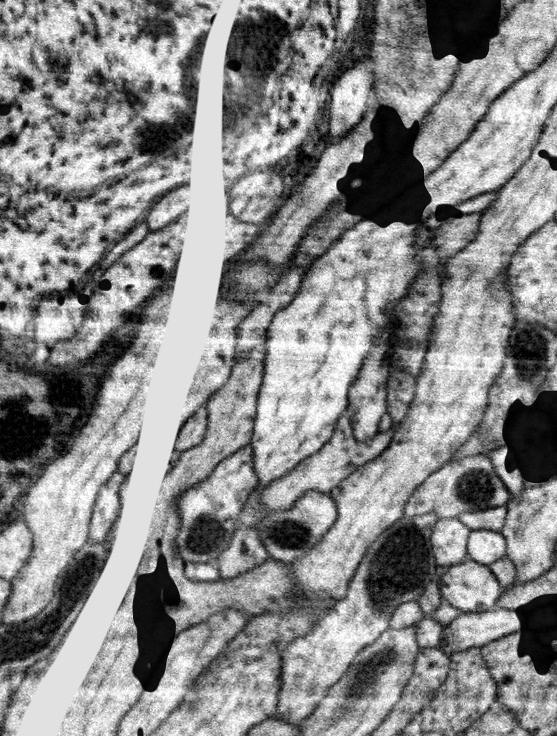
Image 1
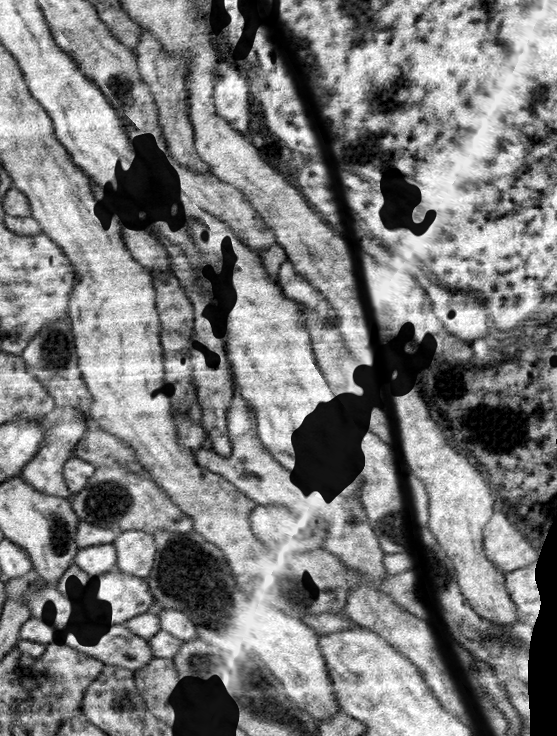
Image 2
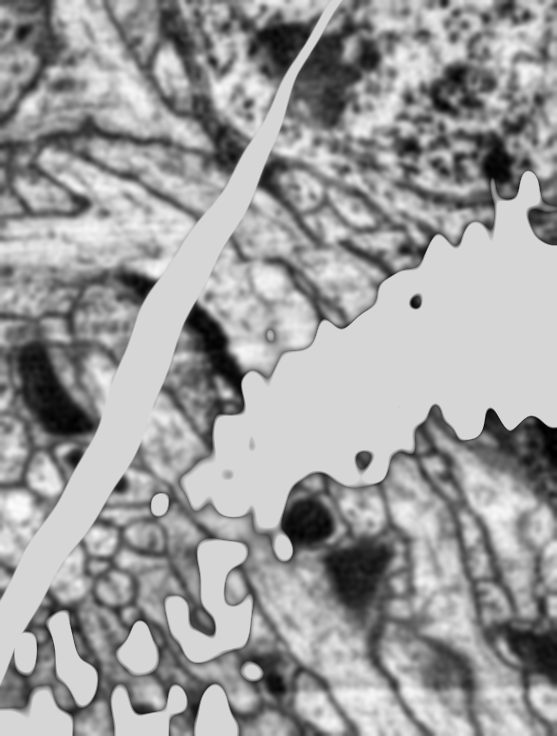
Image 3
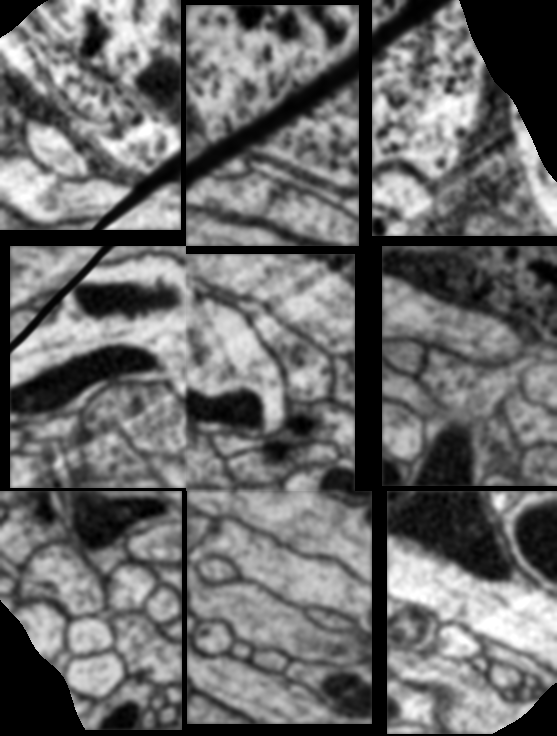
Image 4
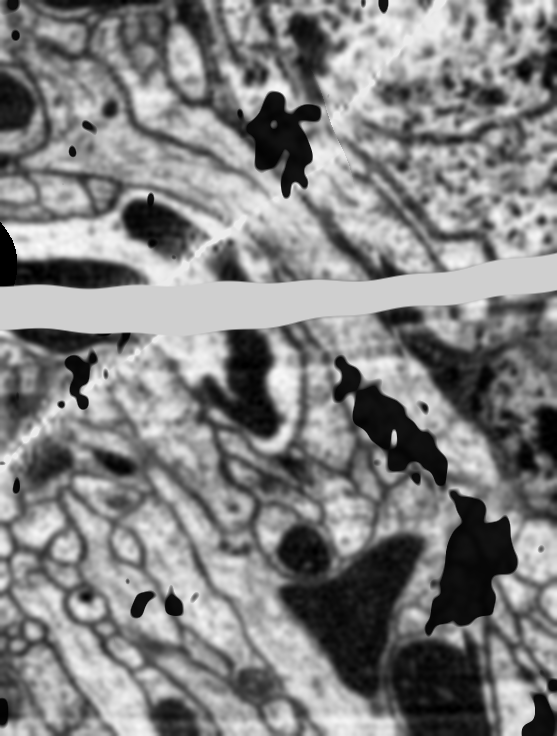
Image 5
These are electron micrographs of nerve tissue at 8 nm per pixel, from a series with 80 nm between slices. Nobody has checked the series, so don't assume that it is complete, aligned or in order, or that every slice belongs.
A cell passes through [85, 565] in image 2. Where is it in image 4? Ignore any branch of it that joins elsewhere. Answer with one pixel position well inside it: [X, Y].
[165, 606]

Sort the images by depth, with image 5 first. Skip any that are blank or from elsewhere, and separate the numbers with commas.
5, 4, 3, 1, 2

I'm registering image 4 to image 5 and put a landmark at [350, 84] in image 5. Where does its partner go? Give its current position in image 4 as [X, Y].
[218, 127]

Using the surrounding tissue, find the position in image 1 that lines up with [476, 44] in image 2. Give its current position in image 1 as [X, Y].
[36, 36]

